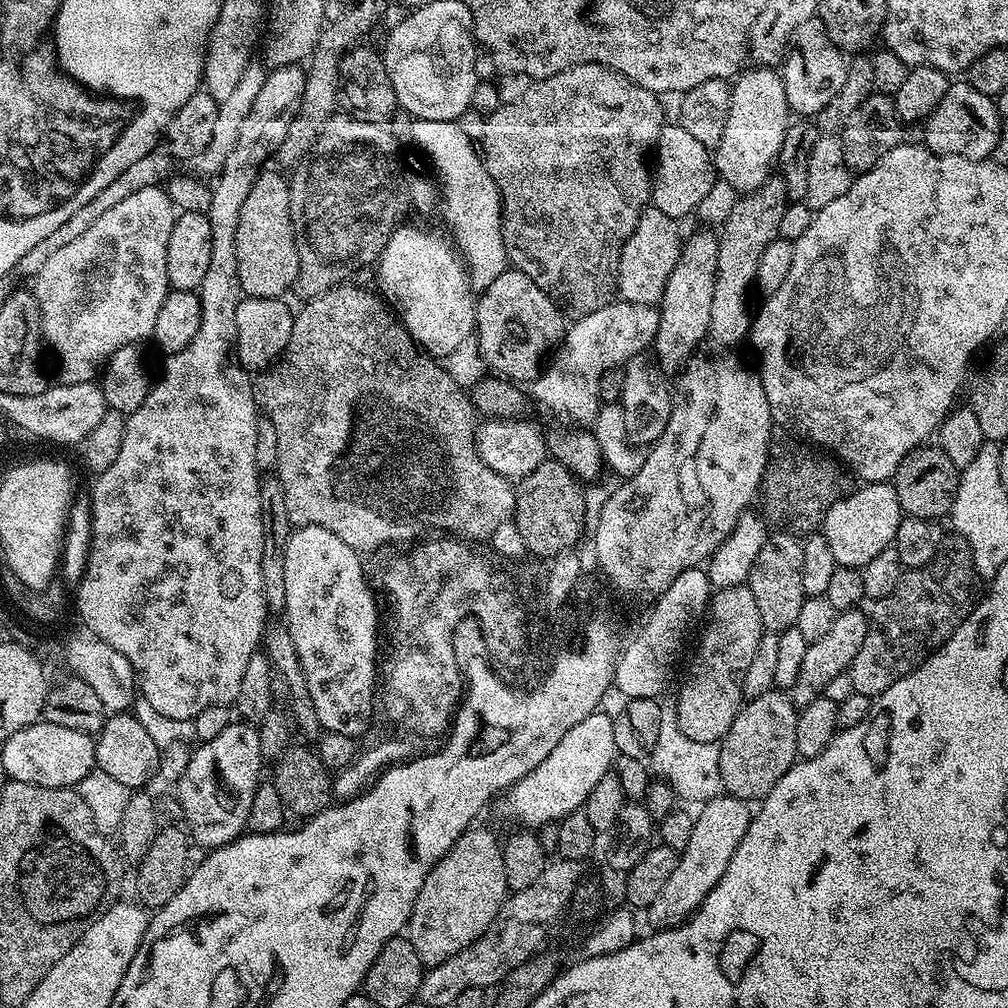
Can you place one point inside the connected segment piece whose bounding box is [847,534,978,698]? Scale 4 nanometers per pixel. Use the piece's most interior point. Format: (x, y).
(913, 621)

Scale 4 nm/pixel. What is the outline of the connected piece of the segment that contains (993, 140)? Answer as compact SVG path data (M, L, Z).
M967 82L949 83L942 102L923 121L924 144L940 156L957 156L971 160L989 159L996 151L1002 131L1002 117L996 112L993 97L974 90Z

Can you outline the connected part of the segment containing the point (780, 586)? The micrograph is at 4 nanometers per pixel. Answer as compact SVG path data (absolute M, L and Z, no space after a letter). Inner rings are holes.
M776 530L764 541L762 550L758 550L758 558L754 558L754 566L750 570L746 581L750 594L754 594L754 603L758 606L758 618L762 618L762 626L766 632L782 633L788 628L795 628L798 614L806 599L802 590L802 550L804 545L799 535L787 530Z

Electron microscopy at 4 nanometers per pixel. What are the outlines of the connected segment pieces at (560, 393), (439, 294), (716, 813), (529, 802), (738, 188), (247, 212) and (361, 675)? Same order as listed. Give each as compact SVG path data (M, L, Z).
M619 298L613 299L612 303L602 306L602 310L594 310L594 314L586 314L573 319L567 325L564 339L560 341L558 350L551 353L546 367L535 380L531 381L532 396L548 412L556 416L568 415L572 420L580 420L584 416L584 404L594 400L600 377L611 371L612 368L620 368L625 362L641 355L650 344L650 337L654 332L654 324L644 310L630 310L626 301Z
M420 226L416 232L404 232L401 227L397 227L376 263L377 289L381 297L397 314L412 340L433 358L447 358L450 353L469 341L475 329L476 296L469 282L468 268L455 243L441 232L427 230L424 226Z
M717 794L705 801L699 810L701 812L697 811L694 816L694 831L690 834L690 842L686 842L686 850L678 854L678 866L674 866L658 898L654 898L646 910L653 929L683 924L700 907L706 894L710 894L722 874L726 874L726 866L730 866L730 858L734 858L734 850L738 850L754 815L749 801L727 794Z
M597 710L578 722L577 726L566 732L541 765L511 785L503 797L506 815L523 827L539 828L557 823L583 807L599 779L611 771L617 755L612 716L603 712Z
M768 66L750 68L741 71L731 85L732 93L730 94L730 110L726 114L726 130L722 130L722 142L718 142L718 146L714 149L717 177L724 180L737 194L758 190L773 175L782 150L782 138L786 138L786 130L790 123L786 90L781 73Z
M265 170L254 182L250 195L242 206L242 214L238 214L238 278L240 290L244 296L261 296L262 298L283 297L284 291L291 284L295 285L300 278L300 247L296 244L296 235L292 229L292 215L290 214L290 184L283 180L276 172Z
M322 526L296 528L286 544L286 606L282 610L289 635L297 651L306 684L314 702L315 713L329 728L339 732L360 732L368 719L369 693L372 685L372 655L375 646L373 625L375 616L368 594L373 585L365 573L362 556L354 551L338 534L322 530Z

